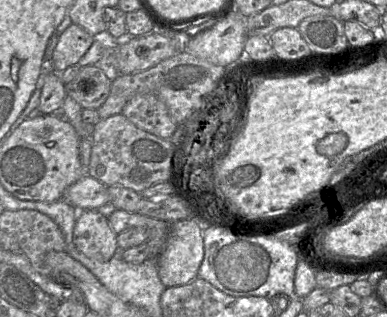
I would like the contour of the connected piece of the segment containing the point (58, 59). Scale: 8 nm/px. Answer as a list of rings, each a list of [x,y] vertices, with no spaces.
[[[71,23],[60,34],[52,60],[55,72],[76,65],[93,43],[93,36],[82,27]]]

